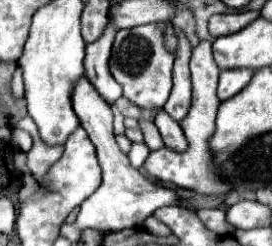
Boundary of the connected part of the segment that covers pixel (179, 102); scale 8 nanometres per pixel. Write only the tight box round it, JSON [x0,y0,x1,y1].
[163,32,191,122]

